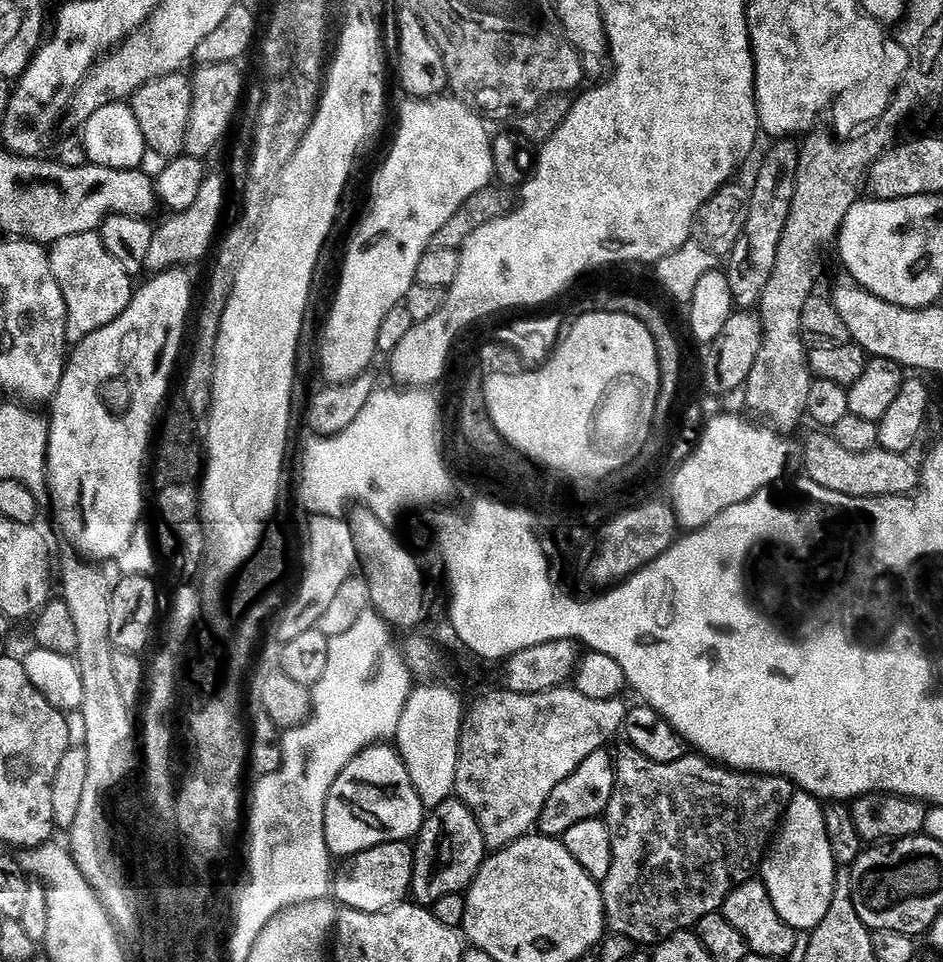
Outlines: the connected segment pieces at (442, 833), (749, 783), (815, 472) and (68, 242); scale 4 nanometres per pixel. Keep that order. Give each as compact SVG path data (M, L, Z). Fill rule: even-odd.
M461 800L442 802L424 817L420 835L414 844L411 899L420 907L431 909L438 898L446 894L464 894L474 882L478 870L484 865L486 849L482 830Z
M621 743L620 749L615 749L614 763L616 766L616 781L614 782L614 794L610 794L608 811L602 819L610 830L610 846L612 847L612 865L610 874L602 881L604 893L604 918L607 927L615 935L630 938L636 945L655 946L664 940L669 940L674 934L695 929L696 923L706 914L714 914L721 911L724 900L738 886L742 886L747 880L757 875L758 869L764 863L764 857L780 827L780 821L784 819L786 810L792 801L794 785L781 776L757 776L750 772L734 772L713 761L704 759L699 754L685 754L678 762L659 764L650 762L638 750L634 750L627 744Z
M813 431L813 436L804 444L804 472L817 484L817 489L825 492L835 492L837 497L857 496L866 498L867 496L906 496L916 491L920 483L920 473L917 465L912 465L908 461L907 455L899 456L893 452L888 452L885 448L877 446L866 454L854 454L854 450L846 450L838 446L838 442L823 431Z
M96 232L74 234L51 245L52 273L66 302L66 338L69 345L83 342L94 330L110 326L126 310L134 295L134 280L128 271L106 250Z

